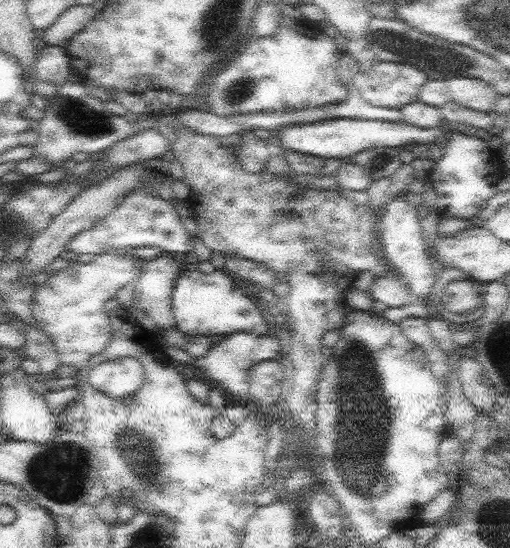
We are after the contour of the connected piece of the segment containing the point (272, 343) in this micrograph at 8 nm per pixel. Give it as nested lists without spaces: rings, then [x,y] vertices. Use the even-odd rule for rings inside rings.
[[[235,332],[226,335],[226,338],[218,345],[211,345],[211,349],[203,357],[196,359],[196,364],[202,372],[210,376],[213,385],[224,388],[226,392],[234,395],[243,405],[256,406],[249,393],[250,373],[253,366],[264,362],[264,360],[280,359],[286,356],[285,348],[281,339],[276,334],[267,334],[260,338],[249,332]]]

